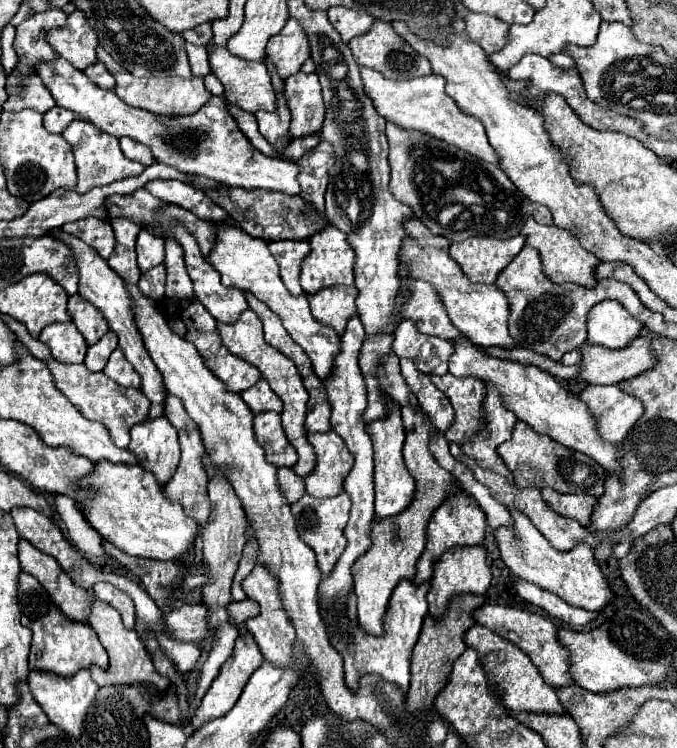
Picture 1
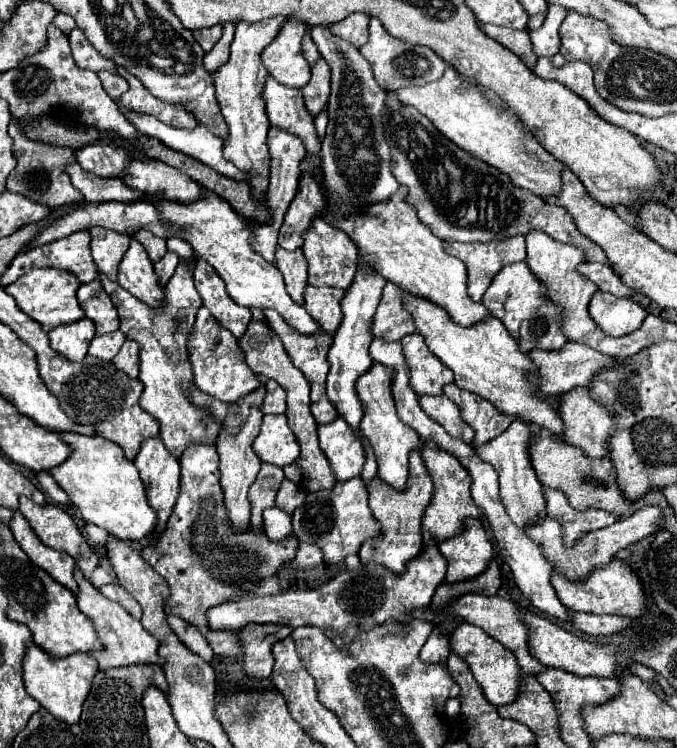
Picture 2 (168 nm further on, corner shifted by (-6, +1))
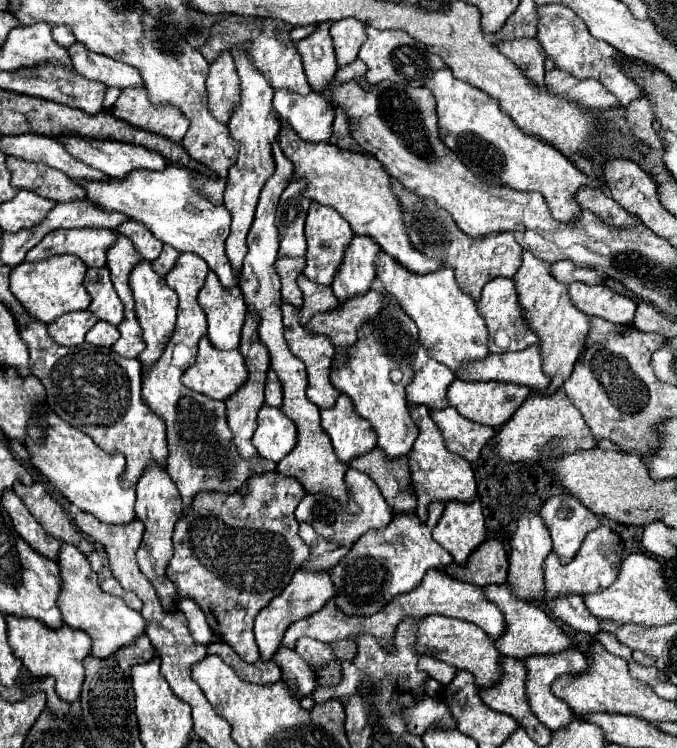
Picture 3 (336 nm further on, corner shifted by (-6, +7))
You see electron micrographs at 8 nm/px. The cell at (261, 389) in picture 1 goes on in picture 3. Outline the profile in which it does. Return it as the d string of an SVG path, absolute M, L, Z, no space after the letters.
M268 370L264 398L266 398L266 404L270 404L270 406L276 406L276 408L282 406L282 386L280 386L280 380L274 370Z

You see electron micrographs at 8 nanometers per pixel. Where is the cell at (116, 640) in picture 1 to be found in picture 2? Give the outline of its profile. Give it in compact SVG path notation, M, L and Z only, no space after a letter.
M76 568L74 570L74 578L78 582L78 596L76 596L76 602L78 602L78 608L94 622L94 628L98 632L98 638L100 642L104 644L104 650L102 652L94 652L92 656L98 660L98 666L100 670L108 670L108 668L120 668L120 666L134 666L134 664L156 664L156 666L162 666L156 650L158 650L158 640L154 636L150 636L140 620L132 618L118 602L112 602L108 598L104 598L100 594L98 588L94 588L84 576L82 572Z

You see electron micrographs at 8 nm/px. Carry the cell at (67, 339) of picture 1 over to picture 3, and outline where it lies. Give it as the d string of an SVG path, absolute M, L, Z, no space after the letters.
M82 310L82 312L70 312L64 314L62 318L56 318L54 322L50 322L48 334L56 344L62 346L78 346L84 342L86 332L98 322L98 316L94 316L90 310Z

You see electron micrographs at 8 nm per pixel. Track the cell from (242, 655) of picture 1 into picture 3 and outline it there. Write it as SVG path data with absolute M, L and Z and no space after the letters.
M302 566L294 574L292 582L284 588L284 592L278 594L254 620L254 634L256 634L256 642L260 648L262 660L270 660L274 656L274 652L280 646L282 634L292 622L318 612L326 604L326 600L330 600L332 596L334 596L334 584L330 584L330 572L328 570L308 570Z

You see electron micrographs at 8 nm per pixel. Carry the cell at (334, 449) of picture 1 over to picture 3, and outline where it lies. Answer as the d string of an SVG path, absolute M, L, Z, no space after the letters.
M340 394L330 410L320 410L320 418L338 458L346 464L376 446L376 436L370 422L362 420L362 416L354 412L354 404L350 404L346 394Z

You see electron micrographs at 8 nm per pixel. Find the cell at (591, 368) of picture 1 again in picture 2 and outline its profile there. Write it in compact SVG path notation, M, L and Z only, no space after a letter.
M568 342L560 352L546 352L546 350L532 350L528 354L534 364L538 366L538 382L542 384L540 390L542 394L566 394L572 388L578 386L588 386L592 382L592 378L596 374L600 374L600 370L608 370L608 368L616 368L620 366L620 362L614 356L606 356L598 350L592 350L590 346L584 346L580 342Z

